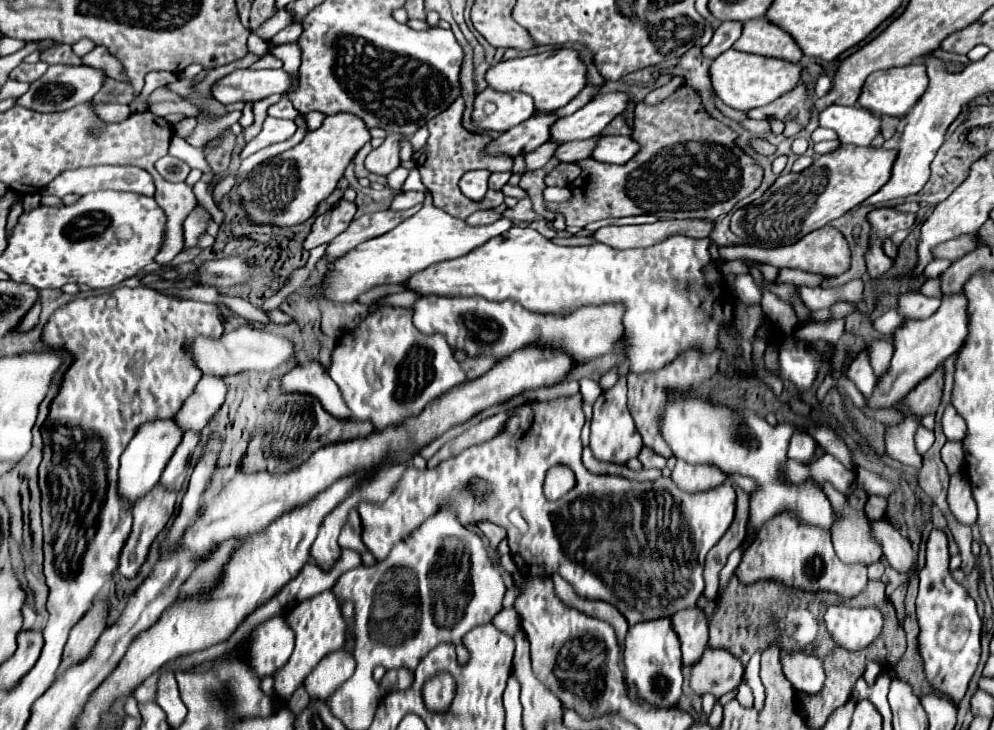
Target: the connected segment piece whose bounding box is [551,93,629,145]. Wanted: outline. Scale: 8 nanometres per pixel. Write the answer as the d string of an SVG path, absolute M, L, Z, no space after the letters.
M623 93L597 95L593 101L589 101L573 115L557 119L551 127L551 141L563 145L571 141L597 137L603 131L603 127L627 107L627 103L629 97Z

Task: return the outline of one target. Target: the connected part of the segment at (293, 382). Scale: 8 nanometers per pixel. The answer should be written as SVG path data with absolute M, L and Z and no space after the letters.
M309 361L307 365L295 365L283 377L279 377L279 385L283 391L311 393L331 415L337 415L339 419L349 419L349 409L345 407L339 387L317 361Z

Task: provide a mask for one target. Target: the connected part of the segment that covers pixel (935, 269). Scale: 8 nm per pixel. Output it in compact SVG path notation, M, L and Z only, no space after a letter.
M935 259L935 261L931 261L929 265L927 265L927 269L923 271L923 275L925 277L939 277L947 267L951 265L951 261L943 261L943 259Z

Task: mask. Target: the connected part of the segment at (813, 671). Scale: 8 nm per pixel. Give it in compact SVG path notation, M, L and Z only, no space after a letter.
M803 653L781 655L781 665L785 677L797 691L805 691L809 695L821 691L825 681L825 671L823 663L817 657Z

